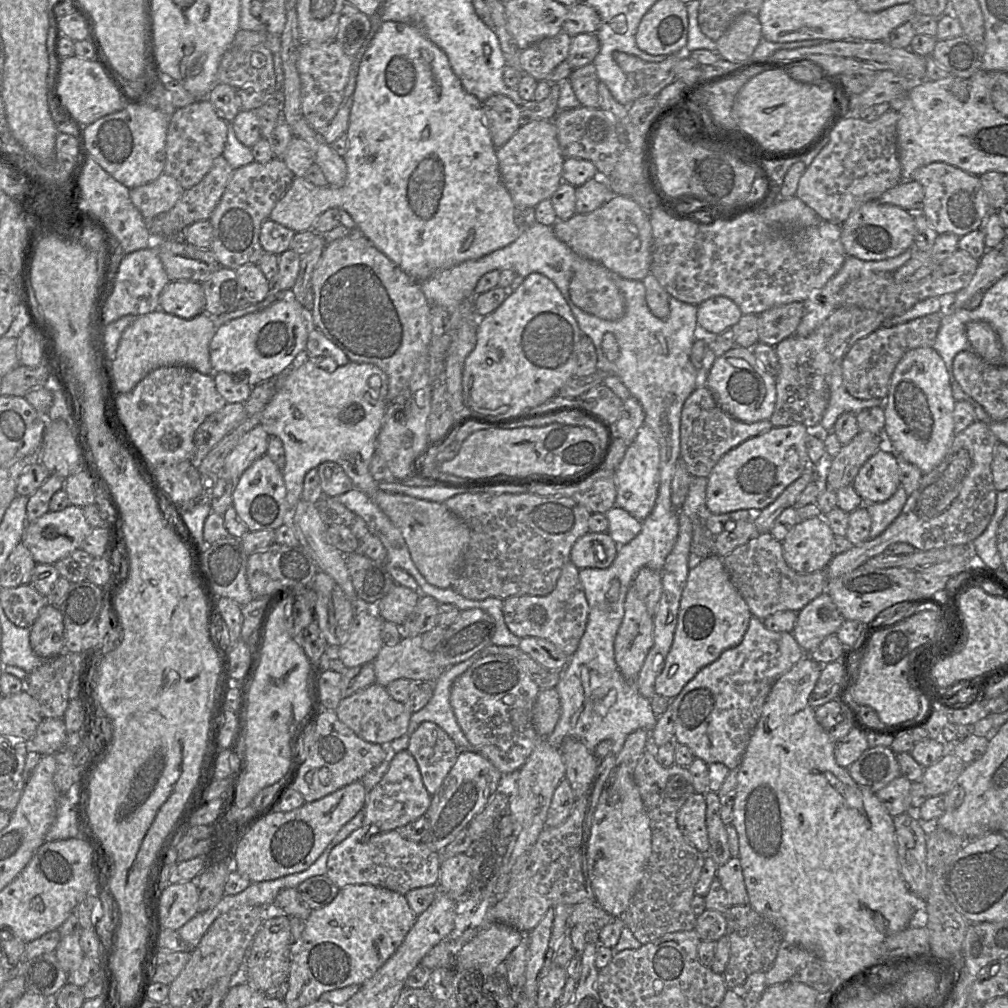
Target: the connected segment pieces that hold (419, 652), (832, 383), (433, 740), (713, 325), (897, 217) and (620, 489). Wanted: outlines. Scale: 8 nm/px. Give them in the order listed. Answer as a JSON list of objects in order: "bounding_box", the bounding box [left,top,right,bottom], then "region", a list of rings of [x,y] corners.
[{"bounding_box":[372,635,445,687],"region":[[[421,635],[403,637],[394,646],[384,644],[372,663],[376,684],[384,687],[398,679],[434,683],[445,670],[436,665],[432,652],[422,647]]]},{"bounding_box":[820,364,885,431],"region":[[[841,364],[834,366],[826,377],[829,401],[820,421],[820,427],[833,431],[837,418],[844,412],[859,413],[865,408],[884,406],[885,399],[860,400],[852,397],[843,385]]]},{"bounding_box":[407,722,460,796],"region":[[[432,722],[420,724],[410,737],[407,751],[416,760],[431,796],[440,789],[460,753],[450,736]]]},{"bounding_box":[697,296,742,337],"region":[[[714,296],[699,304],[697,324],[701,335],[716,337],[740,320],[742,312],[731,299]]]},{"bounding_box":[841,200,916,261],"region":[[[876,200],[855,209],[841,224],[841,242],[846,255],[864,261],[893,258],[914,246],[916,235],[915,213]]]},{"bounding_box":[615,425,659,522],"region":[[[642,425],[634,441],[627,447],[622,461],[615,470],[615,506],[626,510],[632,517],[642,522],[654,508],[659,487],[659,445],[650,427]]]}]

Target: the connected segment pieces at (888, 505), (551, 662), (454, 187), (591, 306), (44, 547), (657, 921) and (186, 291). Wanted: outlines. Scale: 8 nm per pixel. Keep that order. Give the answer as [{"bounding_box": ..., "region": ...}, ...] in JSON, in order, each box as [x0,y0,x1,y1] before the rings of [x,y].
[{"bounding_box":[864,485,908,539],"region":[[[900,485],[896,492],[881,503],[864,503],[871,517],[870,539],[876,538],[899,516],[908,495]]]},{"bounding_box":[518,637,570,670],"region":[[[538,637],[522,638],[518,648],[549,670],[562,670],[570,660],[552,642]]]},{"bounding_box":[269,21,521,282],"region":[[[384,21],[371,39],[360,61],[346,136],[347,151],[343,156],[347,168],[345,183],[341,187],[330,185],[318,187],[305,180],[304,177],[294,177],[284,196],[271,211],[269,220],[299,233],[313,229],[316,219],[326,210],[343,209],[354,220],[356,228],[377,250],[417,282],[426,280],[435,273],[464,261],[479,259],[513,243],[521,235],[521,229],[514,223],[514,203],[500,177],[496,157],[497,149],[491,140],[483,105],[474,95],[464,90],[459,78],[453,72],[446,54],[417,27],[401,22]]]},{"bounding_box":[569,258,625,321],"region":[[[581,258],[573,263],[574,275],[569,283],[571,301],[584,312],[603,320],[615,321],[620,319],[625,312],[623,296],[610,277],[610,270],[603,265]]]},{"bounding_box":[21,505,92,565],"region":[[[69,505],[58,512],[48,511],[33,522],[27,523],[21,542],[30,551],[36,564],[54,565],[73,551],[81,549],[92,527],[87,523],[81,507]]]},{"bounding_box":[617,748,706,945],"region":[[[647,748],[632,774],[650,819],[652,852],[643,878],[630,900],[628,908],[622,915],[617,917],[623,920],[625,926],[630,929],[635,938],[643,945],[669,933],[692,931],[696,928],[697,916],[691,908],[691,901],[695,895],[695,886],[700,878],[706,858],[706,854],[698,851],[686,840],[677,824],[679,809],[695,792],[688,767],[679,766],[675,763],[669,767],[660,765],[654,755],[655,748]]]},{"bounding_box":[159,280,205,319],"region":[[[187,280],[169,282],[159,296],[159,309],[183,319],[205,313],[201,283]]]}]

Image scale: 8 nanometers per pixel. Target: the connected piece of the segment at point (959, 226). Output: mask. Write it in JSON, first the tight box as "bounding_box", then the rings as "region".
{"bounding_box":[911,162,991,236],"region":[[[932,162],[917,168],[911,180],[919,182],[924,189],[922,214],[938,233],[954,233],[964,236],[982,226],[983,220],[991,212],[987,195],[979,176],[944,162]]]}

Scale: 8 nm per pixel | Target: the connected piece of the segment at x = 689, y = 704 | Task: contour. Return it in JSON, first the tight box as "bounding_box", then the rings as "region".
{"bounding_box":[670,616,806,770],"region":[[[751,616],[748,629],[745,632],[740,644],[736,647],[725,650],[716,661],[699,670],[697,674],[683,687],[679,694],[674,699],[670,699],[673,702],[674,741],[677,744],[686,745],[691,750],[695,758],[700,758],[707,764],[719,762],[727,766],[730,770],[735,768],[738,769],[751,734],[760,718],[763,704],[773,684],[806,655],[806,652],[799,646],[791,632],[773,632],[764,626],[762,620],[755,616]]]}

